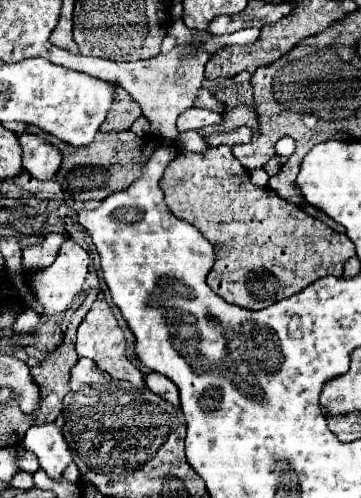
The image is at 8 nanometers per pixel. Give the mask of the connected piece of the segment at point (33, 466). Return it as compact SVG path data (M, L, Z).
M17 450L17 470L19 472L29 472L29 474L33 474L33 472L37 472L39 470L39 460L33 456L33 452L27 452L27 450Z

